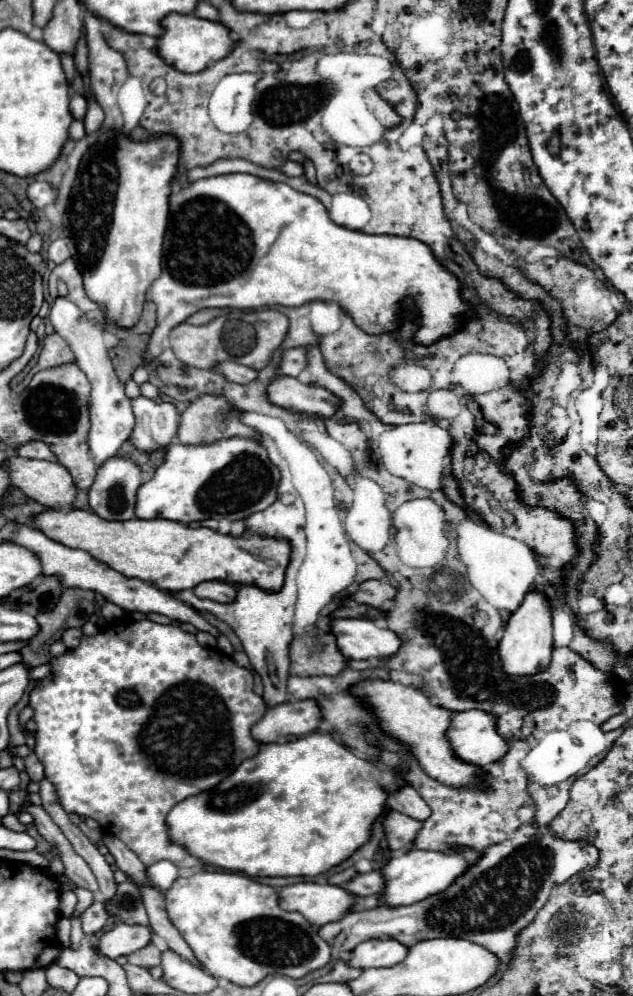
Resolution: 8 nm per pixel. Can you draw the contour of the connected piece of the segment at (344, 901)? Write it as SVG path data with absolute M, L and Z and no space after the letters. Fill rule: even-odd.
M314 882L284 886L278 896L280 908L300 912L314 926L324 926L328 922L340 920L354 904L354 896L344 888Z

